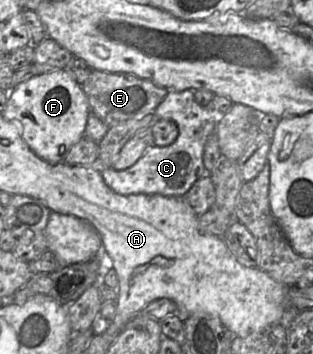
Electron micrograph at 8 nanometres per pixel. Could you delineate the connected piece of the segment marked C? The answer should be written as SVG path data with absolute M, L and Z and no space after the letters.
M194 90L168 91L154 111L155 119L173 121L178 127L177 139L170 145L148 148L131 167L116 171L101 169L104 183L115 193L123 196L135 194L159 194L167 197L183 197L193 184L204 177L207 171L203 164L204 146L215 132L218 116L211 107L200 106L194 98Z

